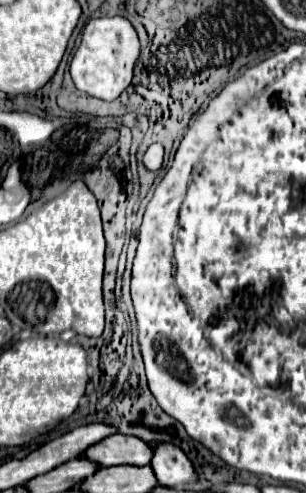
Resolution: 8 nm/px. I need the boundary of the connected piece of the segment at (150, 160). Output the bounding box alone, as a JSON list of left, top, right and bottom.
[143,143,163,171]

